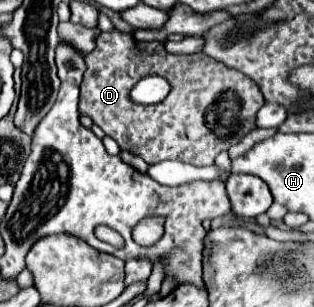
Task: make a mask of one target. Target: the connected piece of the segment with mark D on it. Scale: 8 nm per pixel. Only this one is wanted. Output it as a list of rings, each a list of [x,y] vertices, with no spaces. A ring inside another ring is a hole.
[[[112,29],[100,33],[96,39],[96,49],[86,57],[86,73],[80,85],[80,113],[88,115],[108,137],[112,137],[122,151],[142,157],[148,165],[160,163],[164,159],[180,159],[196,167],[214,165],[214,159],[220,151],[226,151],[230,145],[238,143],[246,133],[256,129],[256,111],[264,105],[260,87],[248,79],[242,71],[226,67],[224,63],[204,55],[174,55],[164,51],[164,43],[154,41],[134,41],[130,33]],[[162,75],[170,81],[172,91],[168,97],[156,105],[140,105],[130,99],[132,87],[148,77]]]

